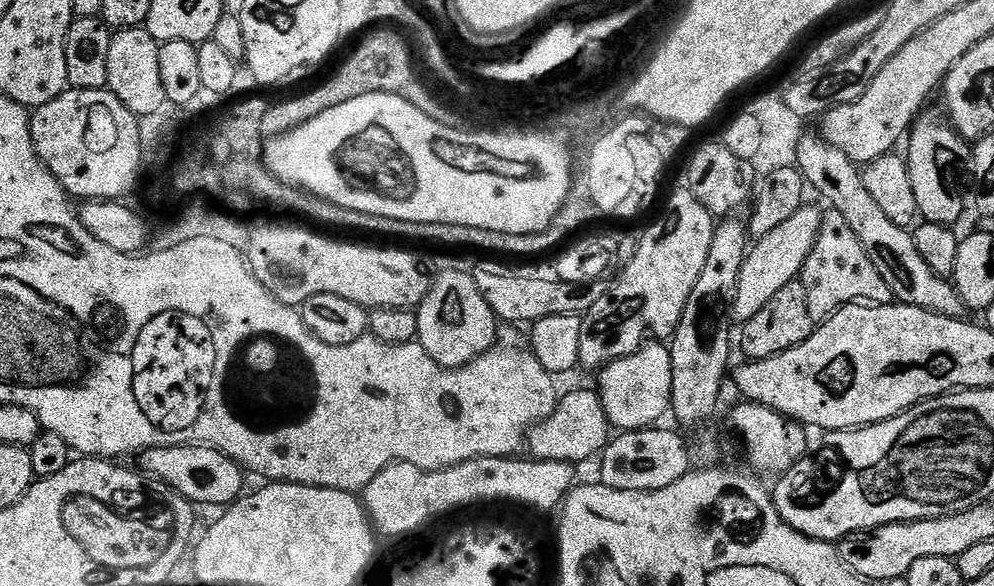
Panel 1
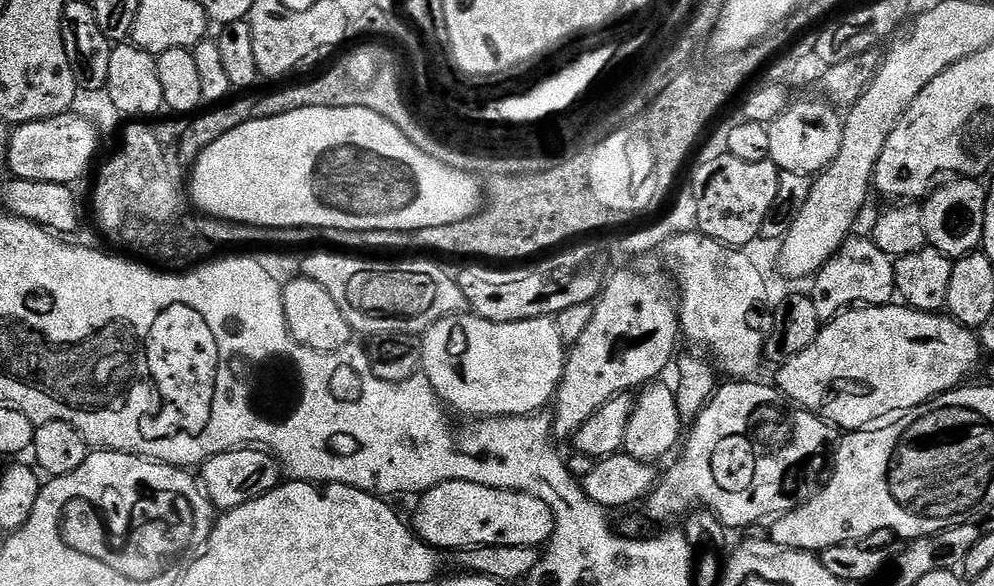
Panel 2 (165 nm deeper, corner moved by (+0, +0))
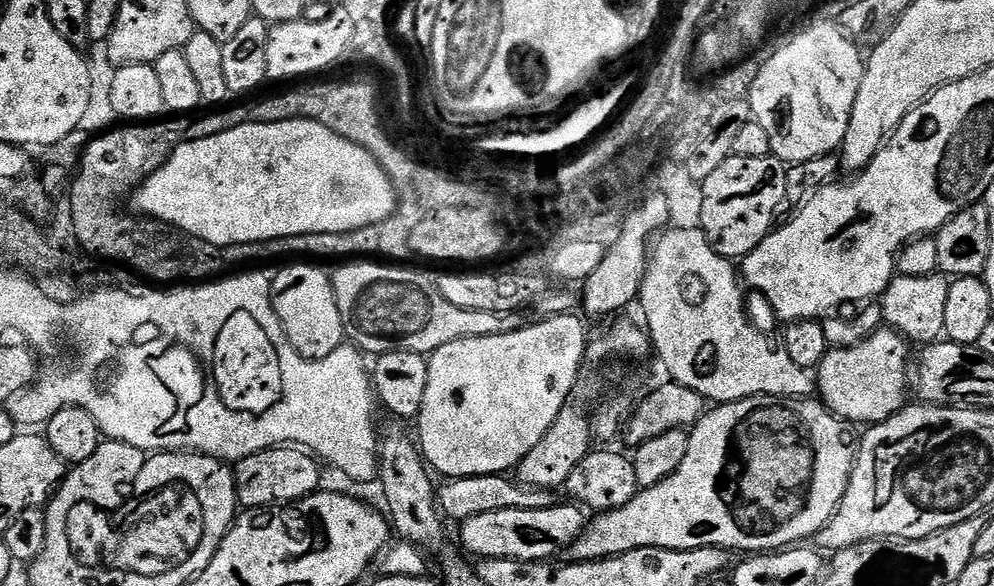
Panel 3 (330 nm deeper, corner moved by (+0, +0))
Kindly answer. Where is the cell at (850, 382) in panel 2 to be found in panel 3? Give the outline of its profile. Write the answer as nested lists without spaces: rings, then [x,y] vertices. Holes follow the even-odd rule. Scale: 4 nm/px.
[[[877,330],[860,344],[829,350],[818,369],[818,396],[824,407],[845,422],[863,426],[881,424],[899,412],[909,399],[908,348],[909,341],[899,332]]]

